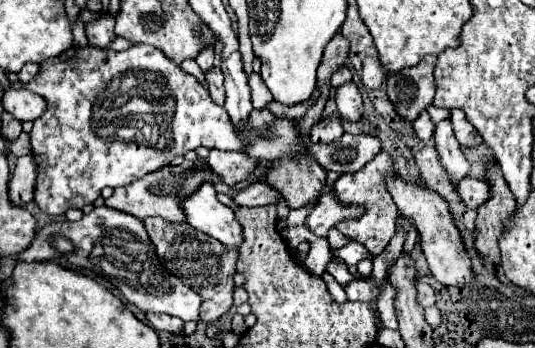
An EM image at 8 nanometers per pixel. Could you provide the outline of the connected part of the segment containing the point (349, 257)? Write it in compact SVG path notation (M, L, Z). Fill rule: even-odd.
M349 241L343 249L335 251L333 255L339 257L339 259L343 259L347 265L357 265L359 261L371 257L371 253L369 253L361 243L357 243L357 241Z

